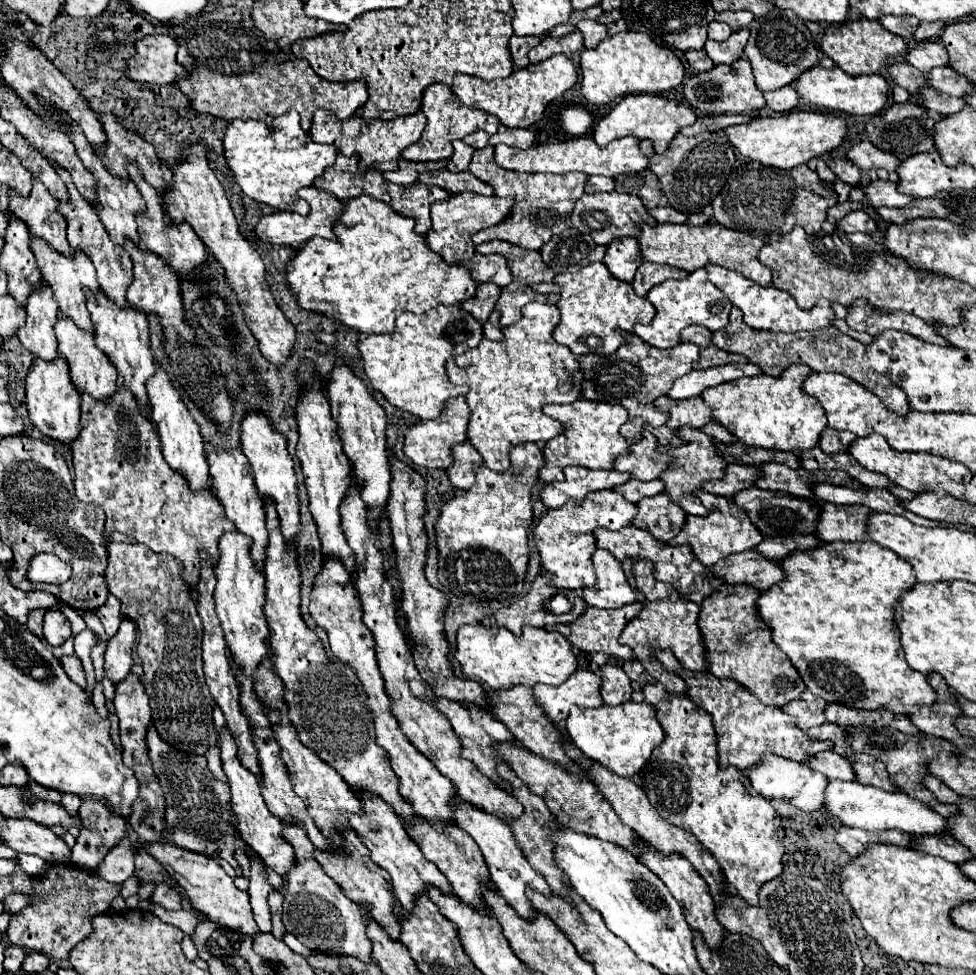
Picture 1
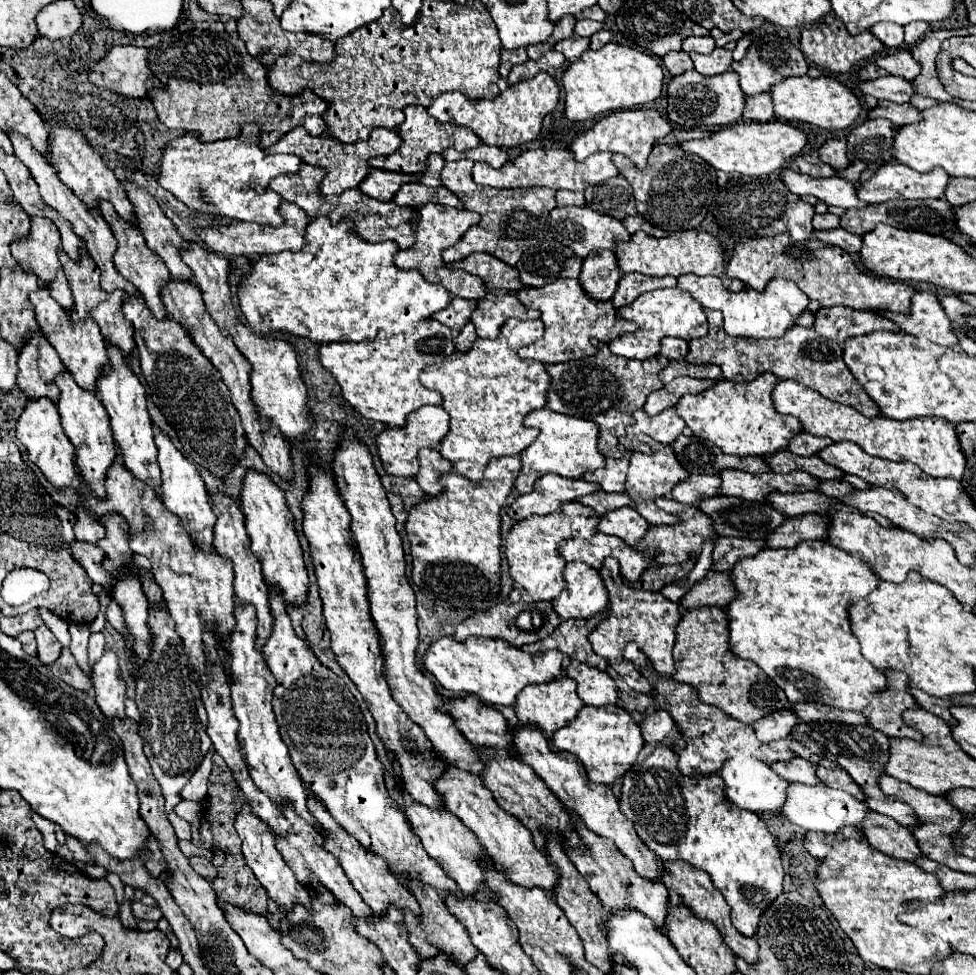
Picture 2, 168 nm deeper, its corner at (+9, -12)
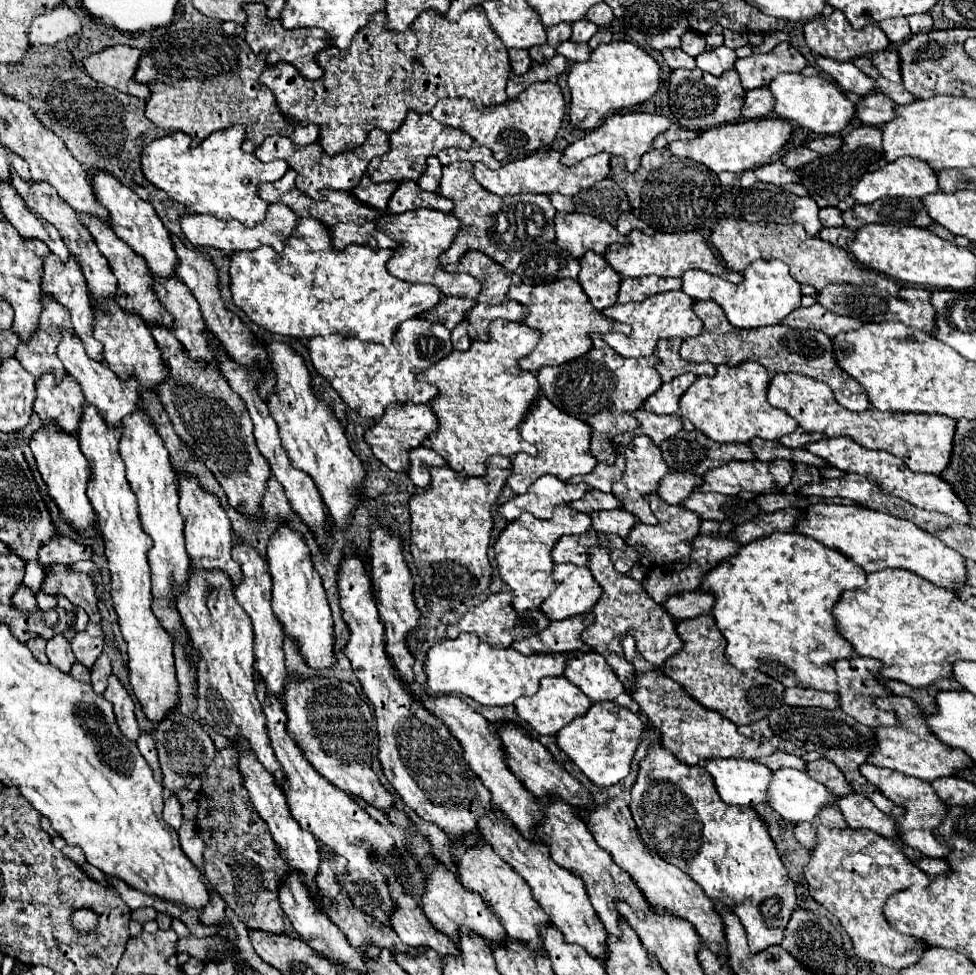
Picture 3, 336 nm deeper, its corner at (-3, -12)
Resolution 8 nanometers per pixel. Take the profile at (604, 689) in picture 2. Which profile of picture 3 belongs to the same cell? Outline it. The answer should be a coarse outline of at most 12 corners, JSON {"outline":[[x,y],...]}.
{"outline":[[569,652],[565,678],[591,702],[623,684],[597,652]]}

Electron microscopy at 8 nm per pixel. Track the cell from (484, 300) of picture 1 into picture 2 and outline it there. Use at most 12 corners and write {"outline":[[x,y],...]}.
{"outline":[[453,298],[433,318],[455,334],[463,330],[475,310],[475,300]]}

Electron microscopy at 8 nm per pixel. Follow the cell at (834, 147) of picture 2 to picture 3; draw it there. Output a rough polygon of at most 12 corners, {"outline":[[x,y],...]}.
{"outline":[[839,136],[809,138],[803,146],[819,156],[839,150]]}

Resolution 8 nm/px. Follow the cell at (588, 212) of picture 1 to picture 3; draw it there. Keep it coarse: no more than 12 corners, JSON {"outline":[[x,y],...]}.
{"outline":[[557,212],[555,242],[581,258],[625,240],[611,224]]}

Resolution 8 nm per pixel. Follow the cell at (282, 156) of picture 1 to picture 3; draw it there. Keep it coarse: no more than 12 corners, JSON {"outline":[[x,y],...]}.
{"outline":[[243,126],[197,148],[183,132],[143,146],[145,178],[189,212],[265,218],[259,182],[287,172],[241,150]]}

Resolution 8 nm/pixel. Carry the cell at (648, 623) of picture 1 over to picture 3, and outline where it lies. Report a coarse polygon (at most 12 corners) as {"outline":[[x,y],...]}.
{"outline":[[591,548],[603,596],[581,640],[619,678],[633,680],[623,636],[661,666],[681,650],[675,620],[641,582],[615,572],[607,548]]}

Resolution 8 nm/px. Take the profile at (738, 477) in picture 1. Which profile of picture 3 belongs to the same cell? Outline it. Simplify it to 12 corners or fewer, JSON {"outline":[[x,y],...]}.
{"outline":[[665,474],[659,480],[657,496],[667,504],[681,504],[701,482],[699,476]]}

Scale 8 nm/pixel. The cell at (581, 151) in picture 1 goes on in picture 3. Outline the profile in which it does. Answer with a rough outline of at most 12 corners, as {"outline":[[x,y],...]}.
{"outline":[[535,152],[473,178],[497,196],[575,196],[609,176],[609,154],[575,166]]}

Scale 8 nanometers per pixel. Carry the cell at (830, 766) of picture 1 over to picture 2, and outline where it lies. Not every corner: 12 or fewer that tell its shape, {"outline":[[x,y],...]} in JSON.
{"outline":[[799,756],[771,768],[789,782],[821,784],[815,766]]}

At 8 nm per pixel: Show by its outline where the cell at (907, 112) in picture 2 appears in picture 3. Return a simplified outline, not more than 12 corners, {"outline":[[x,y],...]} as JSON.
{"outline":[[883,94],[863,96],[855,116],[863,124],[883,126],[895,118]]}

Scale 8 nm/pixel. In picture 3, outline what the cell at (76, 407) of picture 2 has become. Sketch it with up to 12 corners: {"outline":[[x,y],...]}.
{"outline":[[85,404],[79,446],[99,516],[129,684],[153,724],[177,708],[173,642],[151,610],[151,538]]}

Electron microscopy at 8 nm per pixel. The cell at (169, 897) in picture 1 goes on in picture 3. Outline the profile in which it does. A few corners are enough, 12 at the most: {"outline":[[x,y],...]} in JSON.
{"outline":[[139,908],[131,912],[131,920],[145,924],[155,920],[155,908]]}

